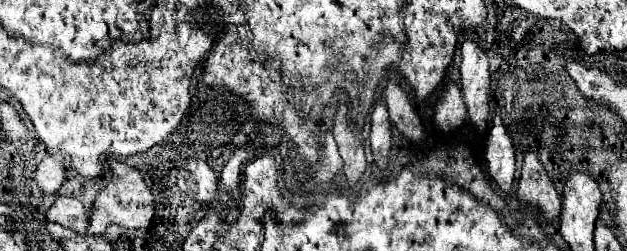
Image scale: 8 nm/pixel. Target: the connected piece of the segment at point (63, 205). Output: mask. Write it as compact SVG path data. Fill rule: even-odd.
M58 196L56 202L46 212L48 222L62 224L76 234L86 234L88 228L88 210L78 198L72 196Z

